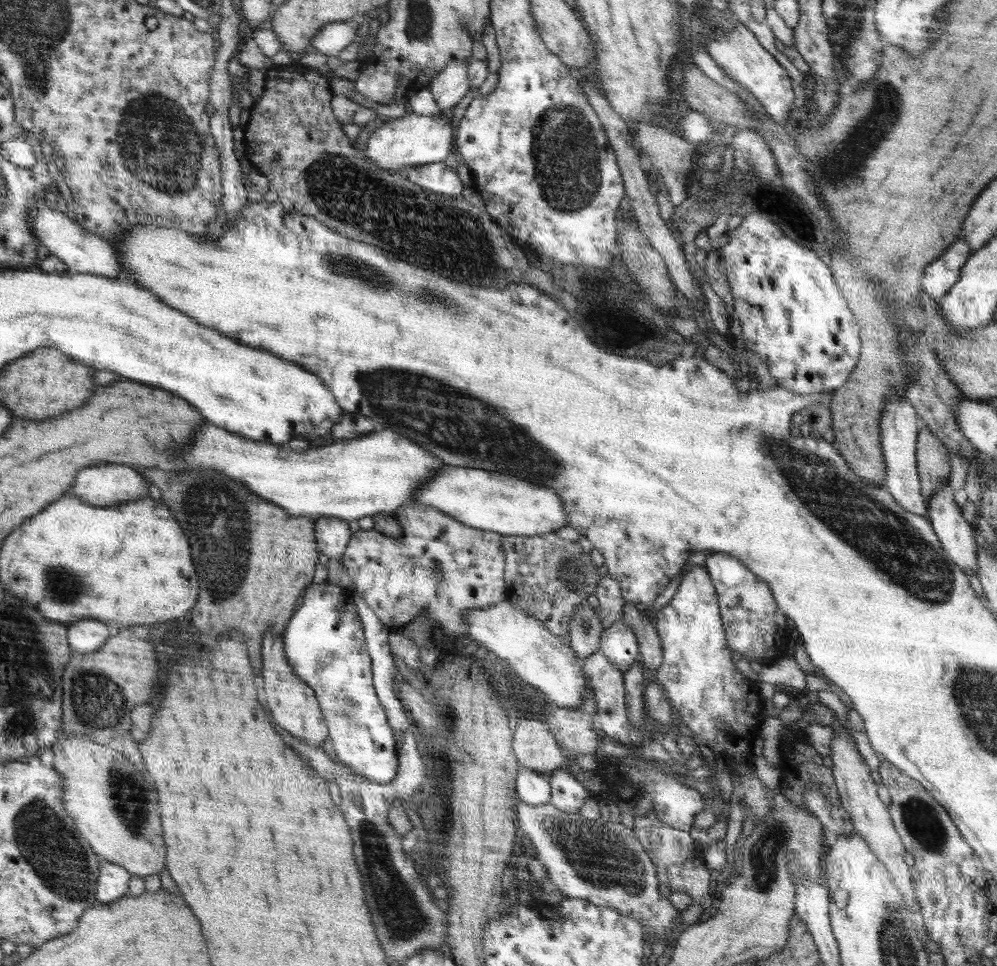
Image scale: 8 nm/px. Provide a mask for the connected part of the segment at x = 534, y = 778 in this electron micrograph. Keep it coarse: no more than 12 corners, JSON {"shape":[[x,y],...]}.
{"shape":[[520,768],[515,796],[531,805],[551,799],[548,775]]}

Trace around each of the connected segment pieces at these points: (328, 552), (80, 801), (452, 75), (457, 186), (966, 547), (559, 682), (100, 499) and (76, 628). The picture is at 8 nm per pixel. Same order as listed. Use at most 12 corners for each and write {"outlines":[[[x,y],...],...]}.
{"outlines":[[[319,516],[317,549],[340,560],[351,534],[349,521]],[[52,746],[64,805],[99,858],[164,868],[156,788],[120,752]],[[466,62],[446,66],[430,93],[450,111],[469,92]],[[446,163],[404,170],[414,184],[456,198],[460,178]],[[940,487],[927,515],[946,556],[978,576],[981,543],[963,519],[954,489]],[[508,599],[470,612],[471,639],[550,707],[583,701],[576,652]],[[122,464],[78,472],[72,494],[110,506],[148,496],[148,481]],[[82,620],[69,628],[74,652],[96,652],[110,639],[108,626]]]}

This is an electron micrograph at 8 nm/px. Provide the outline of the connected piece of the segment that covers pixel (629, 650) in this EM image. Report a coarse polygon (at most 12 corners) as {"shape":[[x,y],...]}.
{"shape":[[621,619],[603,629],[599,650],[622,672],[640,659]]}

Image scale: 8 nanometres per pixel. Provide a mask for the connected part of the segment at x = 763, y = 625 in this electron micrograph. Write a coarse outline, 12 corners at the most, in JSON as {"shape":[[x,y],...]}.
{"shape":[[712,552],[727,647],[754,664],[782,656],[788,618],[770,586]]}

